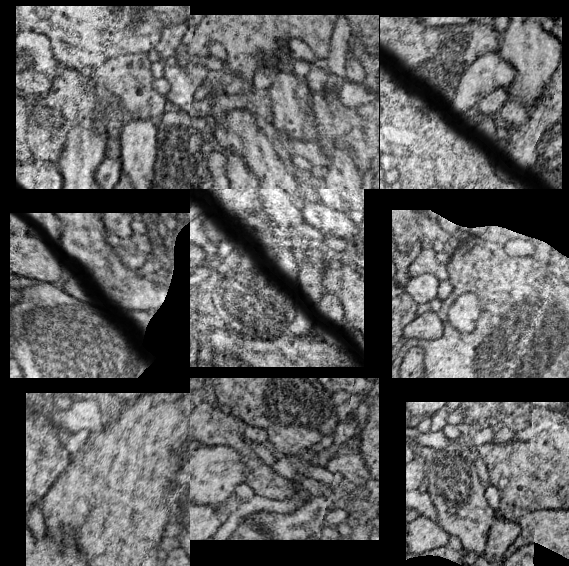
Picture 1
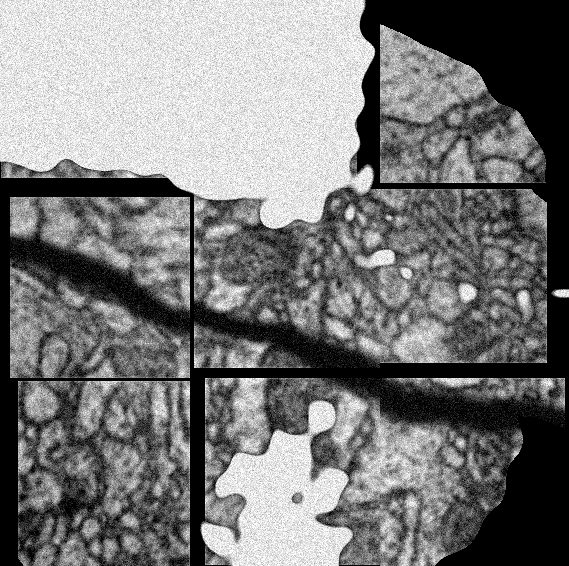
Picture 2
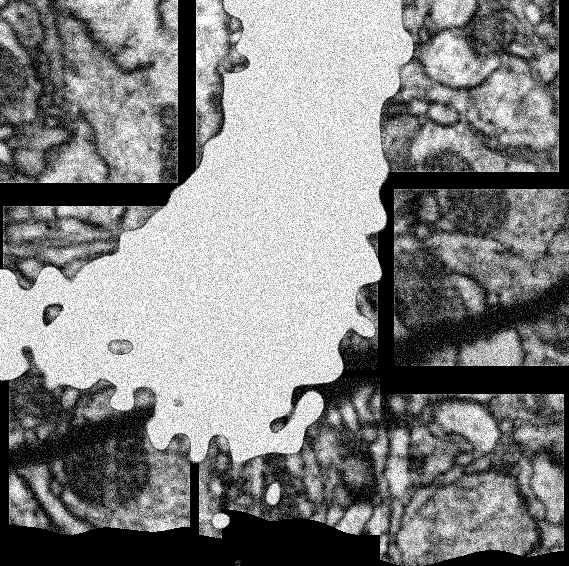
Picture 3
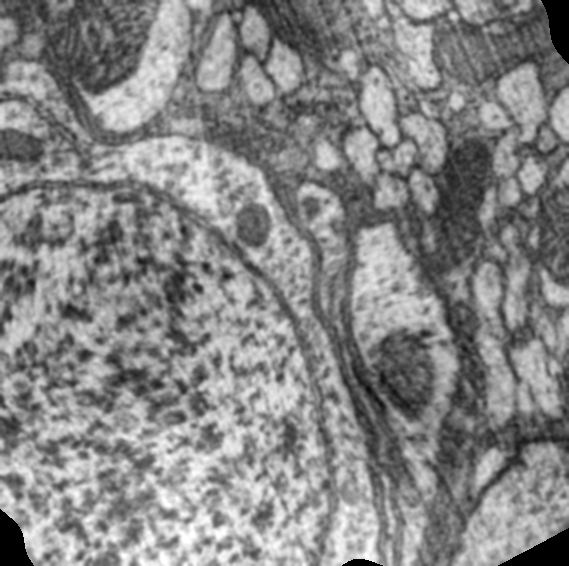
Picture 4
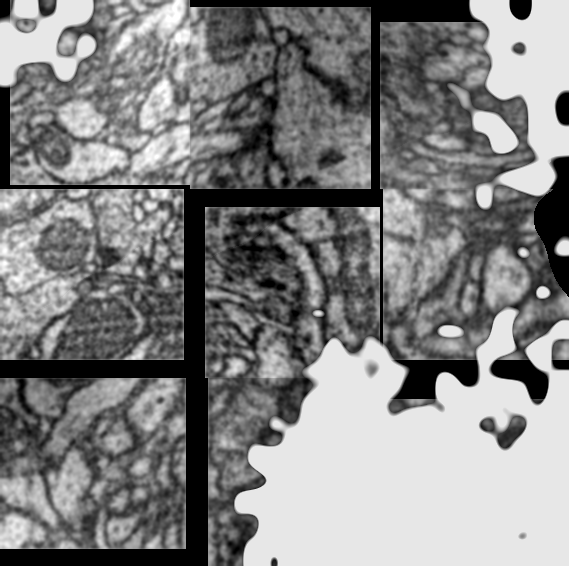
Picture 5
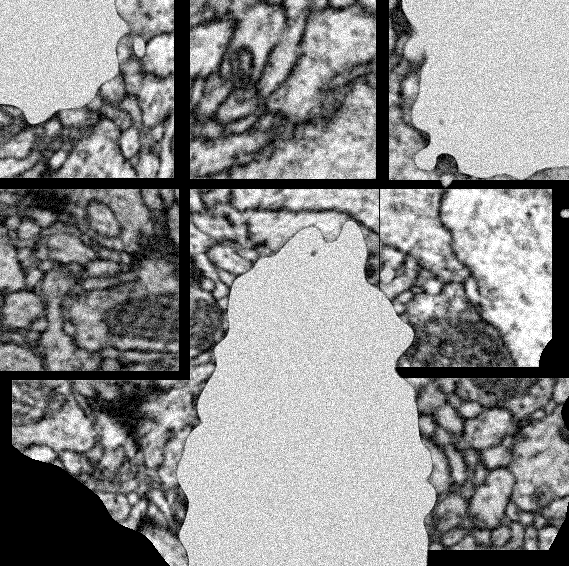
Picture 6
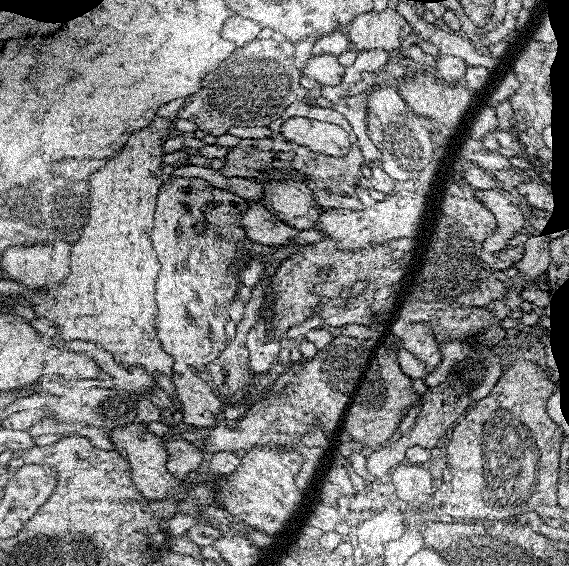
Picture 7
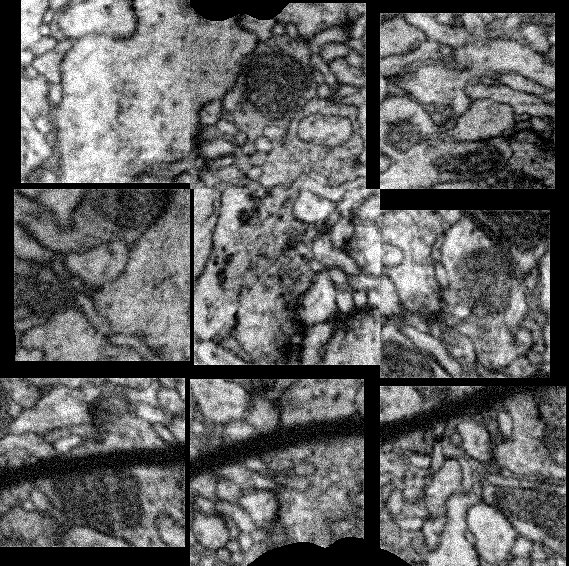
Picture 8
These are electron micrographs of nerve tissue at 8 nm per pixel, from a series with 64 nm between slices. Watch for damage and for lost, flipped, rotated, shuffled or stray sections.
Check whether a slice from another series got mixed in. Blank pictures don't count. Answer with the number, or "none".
4

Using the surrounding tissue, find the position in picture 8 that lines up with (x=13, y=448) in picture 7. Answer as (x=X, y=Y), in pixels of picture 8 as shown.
(x=31, y=454)

